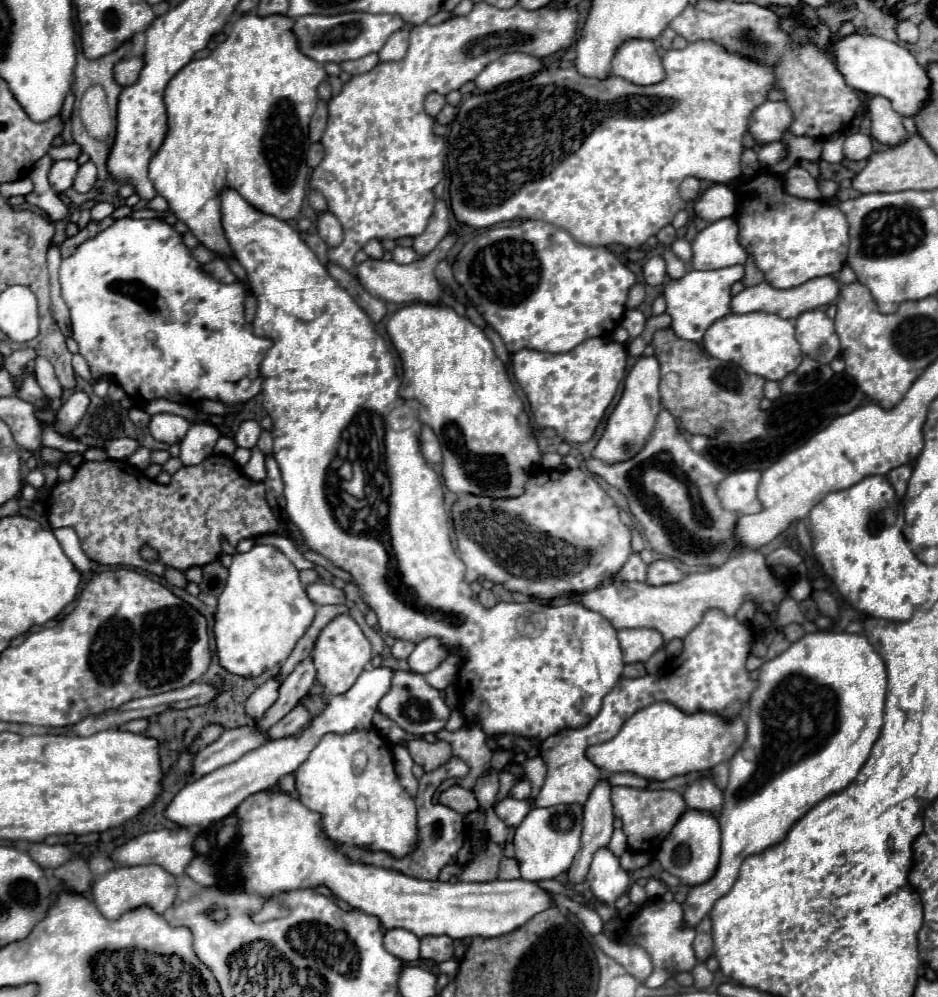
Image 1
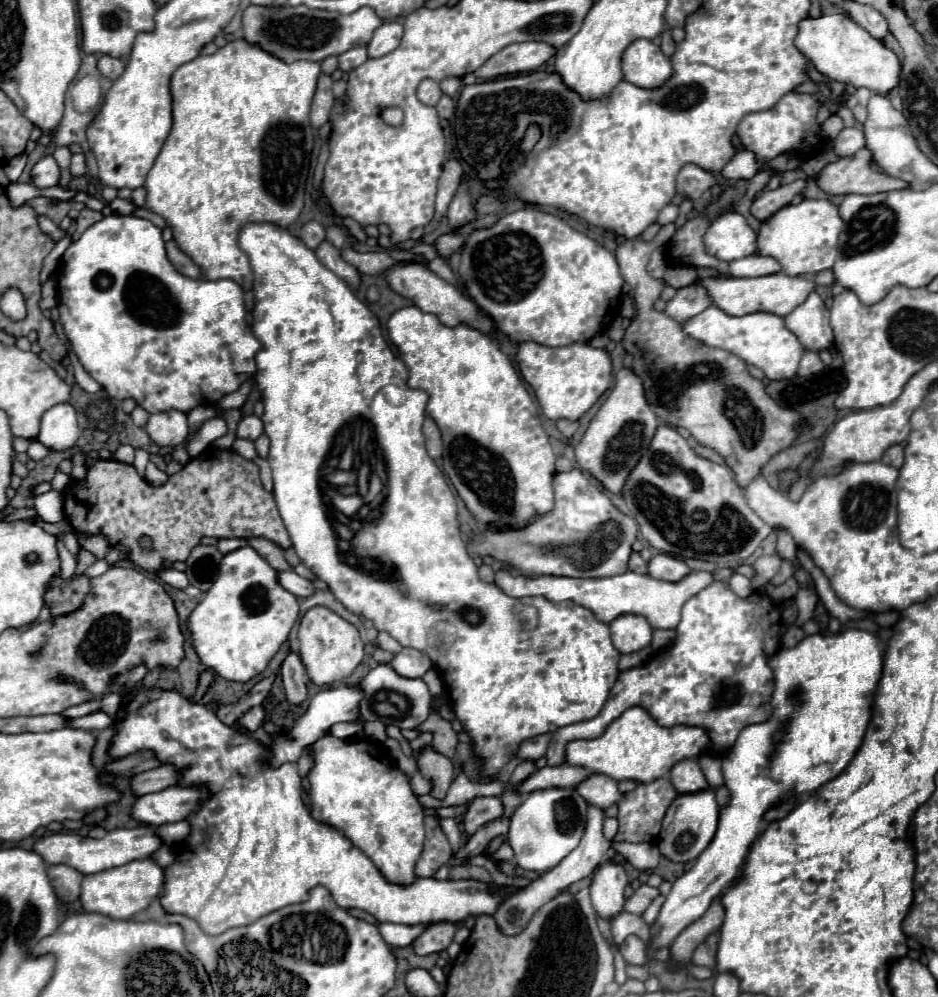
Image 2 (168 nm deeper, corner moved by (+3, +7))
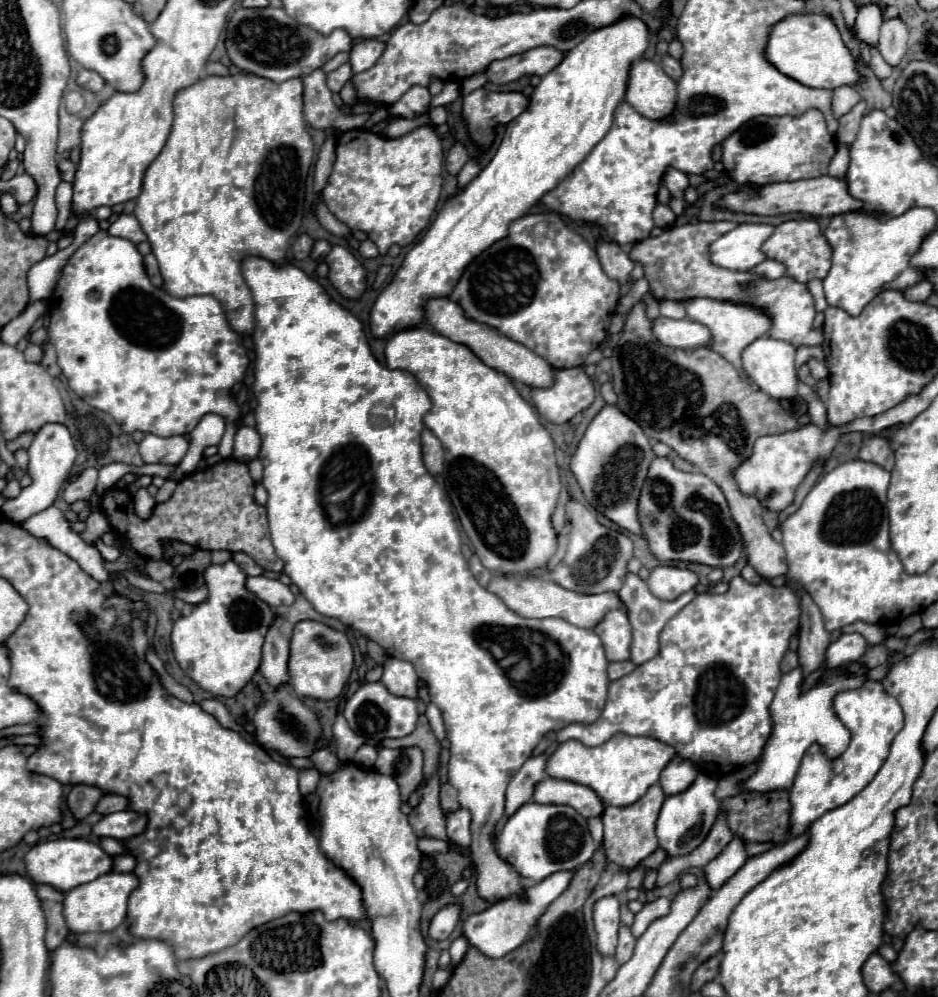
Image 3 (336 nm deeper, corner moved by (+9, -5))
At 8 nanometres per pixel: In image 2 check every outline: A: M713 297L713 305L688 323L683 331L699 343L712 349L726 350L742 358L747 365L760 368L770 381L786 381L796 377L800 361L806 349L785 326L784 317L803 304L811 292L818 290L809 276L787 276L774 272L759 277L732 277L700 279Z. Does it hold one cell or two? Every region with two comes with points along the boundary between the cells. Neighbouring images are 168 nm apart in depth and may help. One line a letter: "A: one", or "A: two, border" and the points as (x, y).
A: two, border (713, 305), (717, 305), (731, 315), (742, 315), (753, 311), (770, 311), (783, 317)

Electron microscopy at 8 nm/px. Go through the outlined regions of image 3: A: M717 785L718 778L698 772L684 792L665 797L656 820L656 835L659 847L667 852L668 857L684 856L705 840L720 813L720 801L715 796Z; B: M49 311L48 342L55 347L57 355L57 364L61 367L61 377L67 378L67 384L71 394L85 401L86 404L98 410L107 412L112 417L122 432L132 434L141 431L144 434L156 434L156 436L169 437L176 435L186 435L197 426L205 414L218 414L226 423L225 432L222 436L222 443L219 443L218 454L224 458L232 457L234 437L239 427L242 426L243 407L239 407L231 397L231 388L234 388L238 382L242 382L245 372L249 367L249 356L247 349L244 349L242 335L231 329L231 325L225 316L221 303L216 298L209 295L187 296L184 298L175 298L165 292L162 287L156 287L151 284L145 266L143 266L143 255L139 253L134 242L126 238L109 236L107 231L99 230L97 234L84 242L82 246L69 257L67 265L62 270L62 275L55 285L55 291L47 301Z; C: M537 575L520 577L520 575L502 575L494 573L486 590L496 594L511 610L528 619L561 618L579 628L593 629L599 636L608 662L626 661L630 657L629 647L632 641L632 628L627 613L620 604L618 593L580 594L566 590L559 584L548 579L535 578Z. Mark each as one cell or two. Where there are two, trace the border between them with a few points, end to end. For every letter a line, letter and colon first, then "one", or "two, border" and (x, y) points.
A: one
B: one
C: two, border (622, 609), (620, 607), (610, 609), (591, 628)

